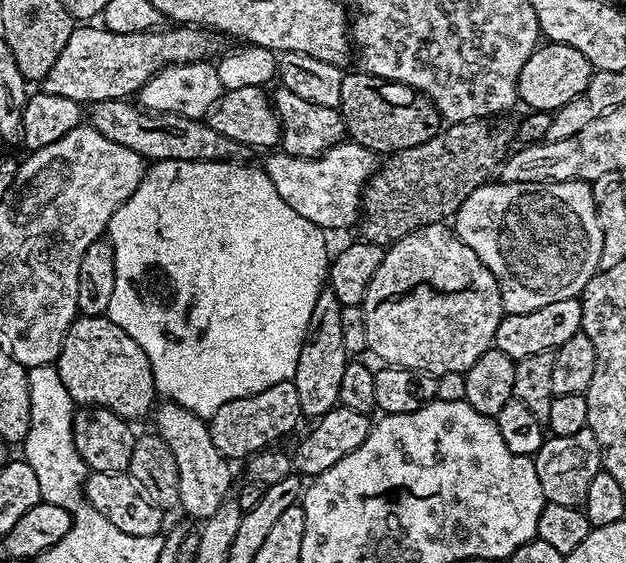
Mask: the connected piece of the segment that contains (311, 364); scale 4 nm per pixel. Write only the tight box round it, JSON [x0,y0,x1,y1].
[293,287,349,418]

